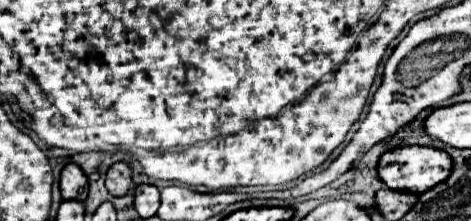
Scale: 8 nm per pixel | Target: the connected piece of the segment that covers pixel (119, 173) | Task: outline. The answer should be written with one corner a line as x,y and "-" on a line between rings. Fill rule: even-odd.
115,162
107,172
105,186
113,196
125,196
131,188
131,176
133,174
127,162

